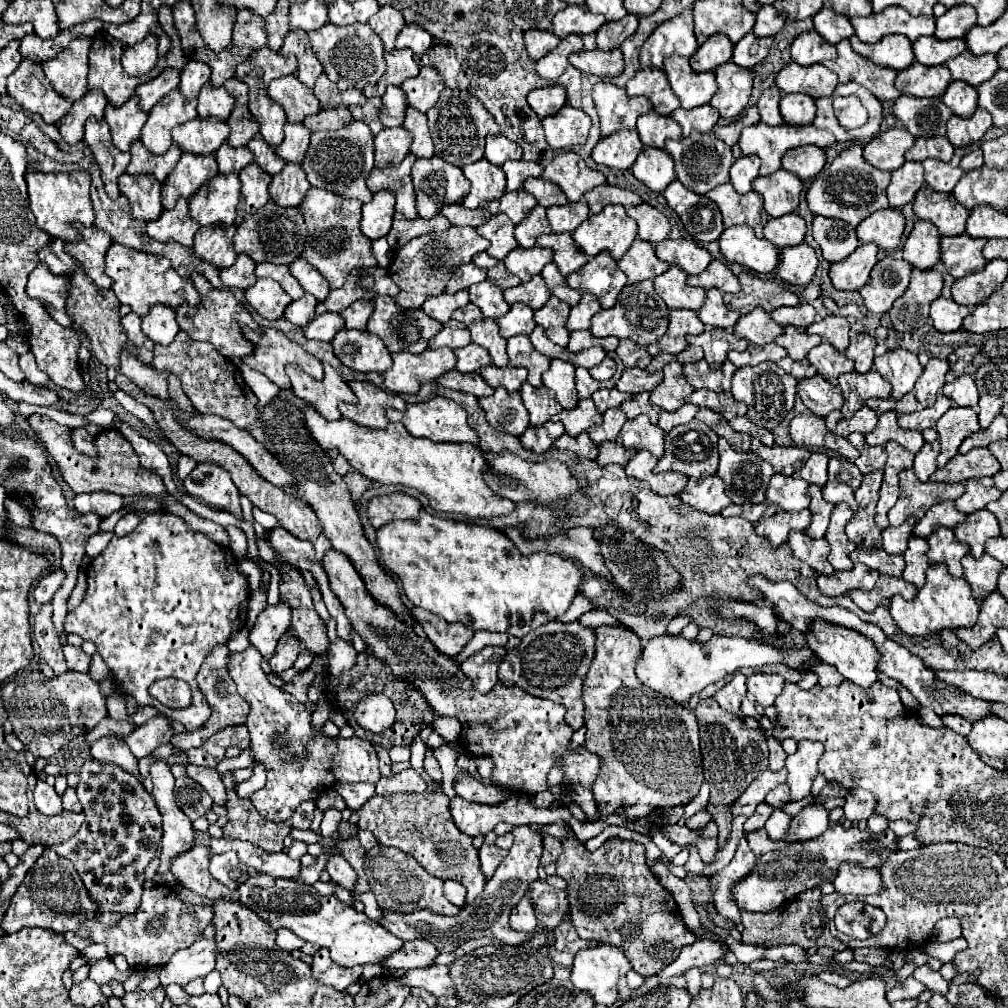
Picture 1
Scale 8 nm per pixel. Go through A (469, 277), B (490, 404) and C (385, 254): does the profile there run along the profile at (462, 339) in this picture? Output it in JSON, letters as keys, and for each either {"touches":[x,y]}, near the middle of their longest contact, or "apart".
{"A":"apart","B":"apart","C":"apart"}

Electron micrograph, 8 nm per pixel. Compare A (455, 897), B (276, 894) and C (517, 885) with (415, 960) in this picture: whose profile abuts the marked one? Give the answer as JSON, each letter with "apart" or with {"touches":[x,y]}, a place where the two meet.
{"A":"apart","B":{"touches":[394,953]},"C":{"touches":[426,940]}}

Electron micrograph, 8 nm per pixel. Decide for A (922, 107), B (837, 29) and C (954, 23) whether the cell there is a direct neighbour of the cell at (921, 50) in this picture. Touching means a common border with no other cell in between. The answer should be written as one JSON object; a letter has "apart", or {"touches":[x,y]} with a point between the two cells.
{"A":"apart","B":"apart","C":{"touches":[948,39]}}

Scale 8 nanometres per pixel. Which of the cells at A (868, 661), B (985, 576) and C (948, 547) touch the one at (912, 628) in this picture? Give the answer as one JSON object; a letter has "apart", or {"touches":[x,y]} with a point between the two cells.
{"A":"apart","B":{"touches":[971,589]},"C":{"touches":[947,569]}}

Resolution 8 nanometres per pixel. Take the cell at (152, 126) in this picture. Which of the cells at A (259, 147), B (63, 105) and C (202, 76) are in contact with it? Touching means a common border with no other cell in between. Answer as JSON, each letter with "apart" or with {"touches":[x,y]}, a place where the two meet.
{"A":"apart","B":"apart","C":{"touches":[185,95]}}

